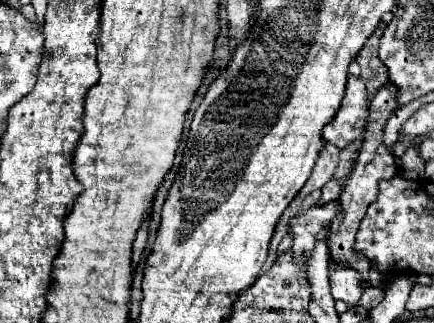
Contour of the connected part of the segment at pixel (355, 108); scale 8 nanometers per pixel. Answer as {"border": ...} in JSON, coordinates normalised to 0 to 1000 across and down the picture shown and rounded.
{"border":[[[804,232],[800,245],[800,282],[790,300],[790,319],[767,362],[758,387],[744,399],[744,430],[781,461],[795,461],[795,449],[809,449],[813,437],[832,430],[841,412],[841,375],[850,362],[850,325],[846,325],[846,276],[836,245]]]}

